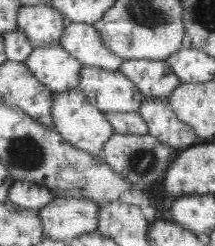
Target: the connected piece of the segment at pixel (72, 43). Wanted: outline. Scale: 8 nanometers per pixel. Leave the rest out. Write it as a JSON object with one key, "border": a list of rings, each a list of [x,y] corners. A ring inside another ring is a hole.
{"border":[[[66,23],[56,44],[88,66],[116,71],[124,61],[104,46],[98,30],[87,23]]]}

